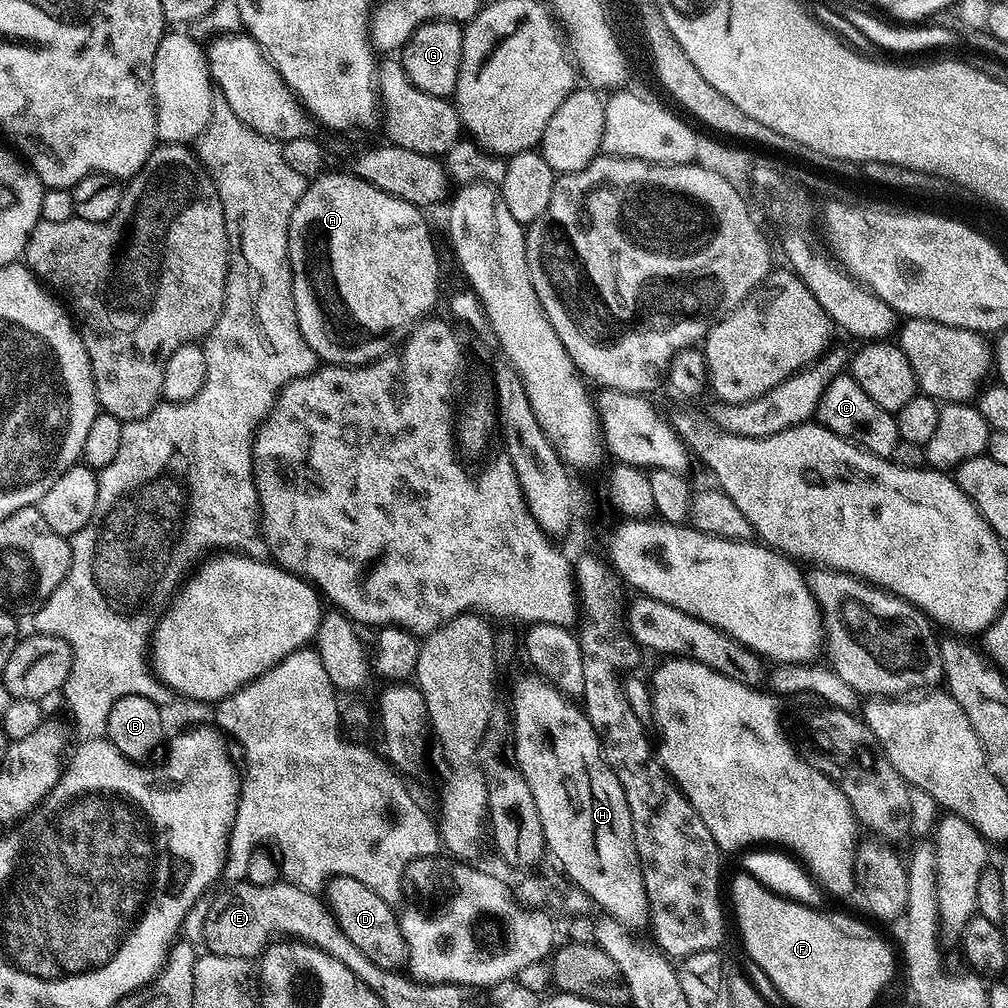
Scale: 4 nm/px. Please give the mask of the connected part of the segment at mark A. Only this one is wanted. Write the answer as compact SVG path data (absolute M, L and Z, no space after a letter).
M325 171L309 183L308 189L302 194L298 206L294 206L294 214L290 218L288 227L288 261L292 271L292 293L294 294L294 310L298 318L298 326L302 330L302 338L314 350L314 354L325 365L343 364L345 366L359 366L373 360L379 360L389 351L392 343L395 345L401 339L399 328L407 329L415 325L421 318L427 317L428 312L436 304L440 296L440 266L436 258L436 246L432 242L432 232L424 221L425 213L415 204L406 202L402 198L394 198L394 194L386 194L378 190L370 182L366 182L351 171Z

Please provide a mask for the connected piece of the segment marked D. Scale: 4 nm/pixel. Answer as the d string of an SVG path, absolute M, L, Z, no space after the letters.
M333 876L327 881L327 888L326 903L338 926L342 926L342 934L346 934L346 938L350 938L350 942L354 942L354 946L358 946L358 950L362 950L362 954L370 958L370 962L383 968L399 969L405 963L406 949L400 921L393 905L378 898L378 894L374 894L374 890L366 886L366 882L358 882L358 878Z

